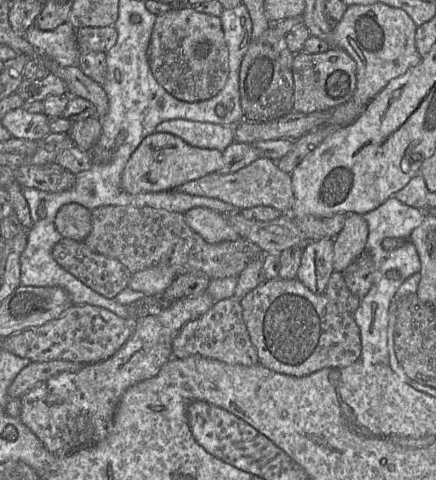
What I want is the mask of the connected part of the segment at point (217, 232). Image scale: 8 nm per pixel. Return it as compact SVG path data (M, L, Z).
M192 208L184 213L184 218L188 226L208 243L234 241L240 238L225 215L209 208Z

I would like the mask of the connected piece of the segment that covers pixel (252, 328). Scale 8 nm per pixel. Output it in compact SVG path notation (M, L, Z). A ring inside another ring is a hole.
M276 278L266 280L241 300L242 315L259 364L286 375L306 376L328 367L346 367L361 355L360 329L352 314L341 311L323 294L311 292L301 281Z

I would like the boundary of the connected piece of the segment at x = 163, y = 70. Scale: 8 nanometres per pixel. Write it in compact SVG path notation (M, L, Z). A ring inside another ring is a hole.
M188 6L173 7L158 15L148 58L154 78L175 98L197 102L215 96L224 88L229 74L229 52L220 17Z

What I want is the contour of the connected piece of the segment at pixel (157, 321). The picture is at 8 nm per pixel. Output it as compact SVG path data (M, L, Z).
M204 292L196 297L169 302L155 313L137 318L133 322L130 338L114 356L101 362L86 364L78 372L60 373L26 392L20 399L21 411L18 417L54 456L68 455L95 445L106 436L123 393L132 385L157 375L161 367L173 357L173 341L182 327L204 315L215 302L218 301Z

